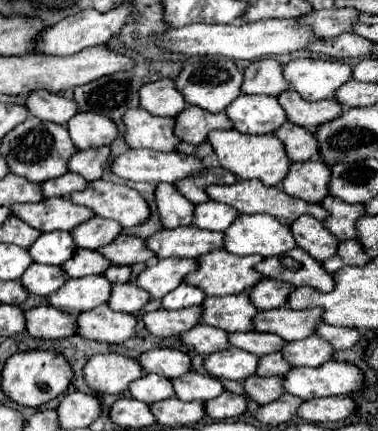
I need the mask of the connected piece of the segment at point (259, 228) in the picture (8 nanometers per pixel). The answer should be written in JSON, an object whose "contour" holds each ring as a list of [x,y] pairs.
{"contour":[[[242,214],[224,230],[224,250],[236,256],[280,256],[294,246],[290,228],[268,214]]]}

